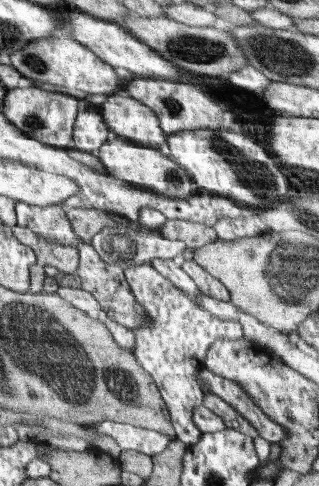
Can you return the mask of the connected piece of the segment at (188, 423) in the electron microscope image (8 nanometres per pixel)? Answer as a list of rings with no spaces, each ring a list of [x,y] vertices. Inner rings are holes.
[[[149,263],[125,268],[125,278],[136,300],[151,318],[149,323],[144,323],[135,330],[136,350],[133,354],[161,389],[178,438],[189,446],[194,445],[203,435],[193,414],[196,407],[204,406],[206,395],[201,387],[199,374],[205,369],[210,347],[218,341],[246,338],[245,326],[241,322],[228,321],[208,312]]]

